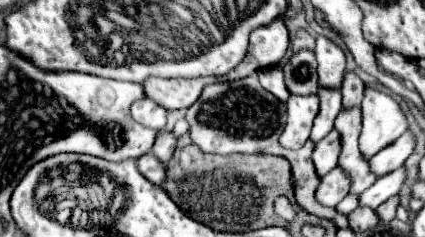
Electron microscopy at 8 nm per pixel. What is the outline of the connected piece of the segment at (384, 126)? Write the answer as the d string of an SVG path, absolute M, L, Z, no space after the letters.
M366 88L362 100L360 152L368 160L406 132L406 118L398 102L378 90Z

